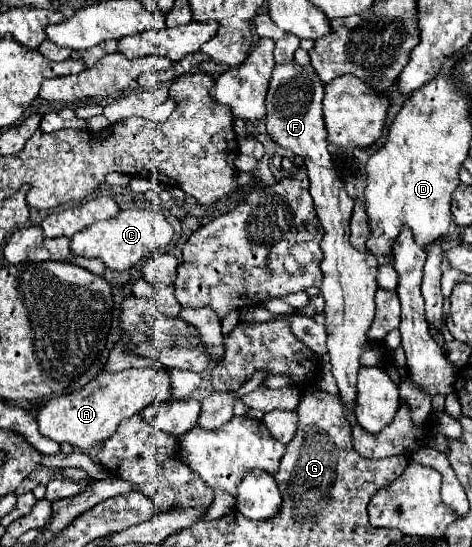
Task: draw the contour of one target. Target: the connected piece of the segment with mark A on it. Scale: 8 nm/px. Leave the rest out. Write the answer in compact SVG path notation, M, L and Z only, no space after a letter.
M130 369L122 373L102 373L92 379L84 389L46 401L44 407L38 409L36 421L44 437L56 443L70 443L82 451L90 451L110 439L122 419L142 413L154 401L168 399L172 399L172 393L170 375L166 371Z

